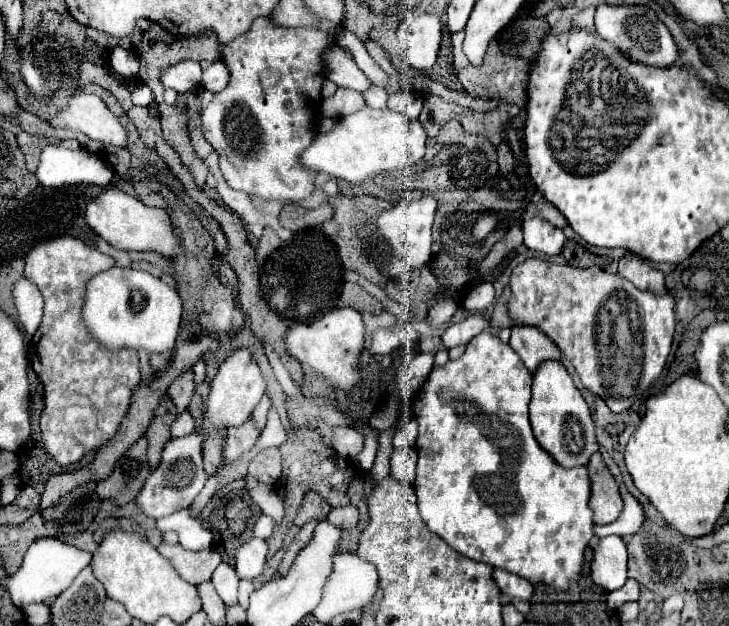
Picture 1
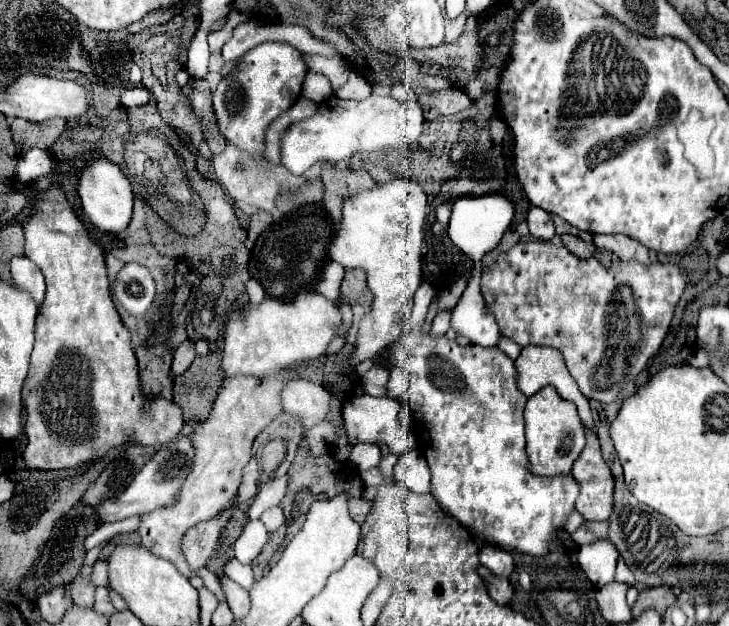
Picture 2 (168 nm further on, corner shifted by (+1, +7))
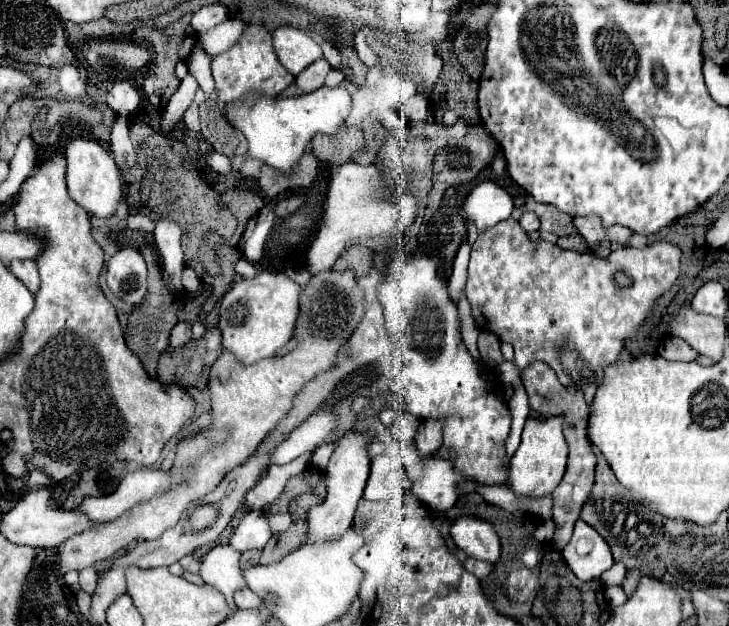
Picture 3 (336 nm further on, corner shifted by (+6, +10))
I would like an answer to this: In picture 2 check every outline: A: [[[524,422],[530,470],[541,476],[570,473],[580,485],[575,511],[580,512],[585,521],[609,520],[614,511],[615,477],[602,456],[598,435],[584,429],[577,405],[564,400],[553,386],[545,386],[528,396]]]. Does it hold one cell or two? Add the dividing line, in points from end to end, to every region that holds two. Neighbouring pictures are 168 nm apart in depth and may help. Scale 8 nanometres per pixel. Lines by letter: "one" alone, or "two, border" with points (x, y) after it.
A: two, border (585, 429), (584, 446), (572, 464), (571, 472)

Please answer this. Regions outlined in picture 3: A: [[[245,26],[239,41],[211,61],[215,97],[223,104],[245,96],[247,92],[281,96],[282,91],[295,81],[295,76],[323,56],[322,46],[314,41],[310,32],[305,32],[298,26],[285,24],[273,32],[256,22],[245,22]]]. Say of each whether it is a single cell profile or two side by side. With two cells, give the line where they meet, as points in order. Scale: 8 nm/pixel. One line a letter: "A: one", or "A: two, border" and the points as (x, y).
A: two, border (273, 32), (272, 46), (275, 55), (294, 76)

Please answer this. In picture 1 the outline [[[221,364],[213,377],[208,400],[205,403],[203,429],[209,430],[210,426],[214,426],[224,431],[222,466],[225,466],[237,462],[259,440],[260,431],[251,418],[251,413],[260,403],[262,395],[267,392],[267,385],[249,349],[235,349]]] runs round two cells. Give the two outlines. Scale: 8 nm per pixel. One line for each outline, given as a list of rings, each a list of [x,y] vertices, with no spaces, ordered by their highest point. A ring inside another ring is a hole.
[[[235,349],[221,364],[213,377],[208,400],[205,403],[203,429],[207,430],[210,426],[214,426],[224,431],[227,427],[244,423],[251,418],[252,411],[260,403],[262,395],[267,392],[264,376],[249,349]]]
[[[248,418],[239,426],[227,427],[224,430],[225,441],[222,449],[222,466],[233,464],[254,447],[259,440],[260,431],[255,421]]]

